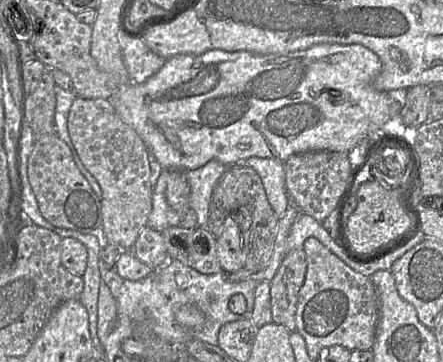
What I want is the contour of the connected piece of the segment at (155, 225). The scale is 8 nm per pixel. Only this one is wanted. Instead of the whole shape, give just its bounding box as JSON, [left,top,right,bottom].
[146,168,180,232]

